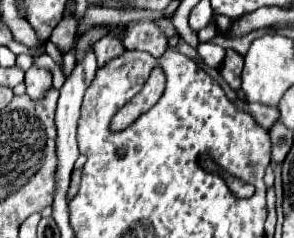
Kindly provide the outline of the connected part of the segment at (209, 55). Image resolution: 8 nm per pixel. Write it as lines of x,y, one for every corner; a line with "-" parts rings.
203,42
197,46
197,54
199,58
209,66
209,68
219,68
221,62
223,62
223,56
225,56
225,50
217,44
211,44
211,42

